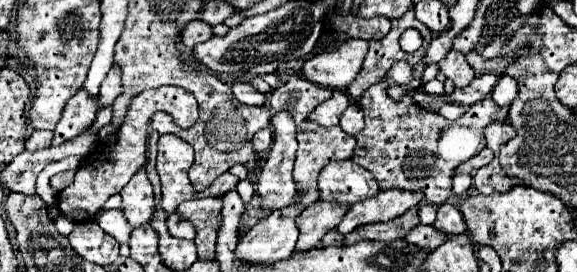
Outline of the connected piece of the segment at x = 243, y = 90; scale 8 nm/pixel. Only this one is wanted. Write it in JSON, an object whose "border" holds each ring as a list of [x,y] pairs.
{"border":[[[235,82],[231,86],[231,90],[233,90],[233,96],[241,104],[247,104],[247,106],[263,106],[265,104],[265,94],[257,92],[249,82]]]}

